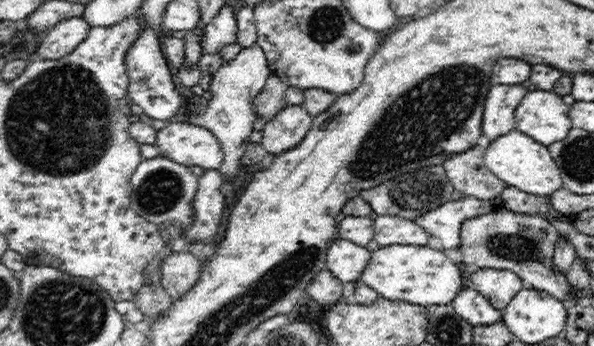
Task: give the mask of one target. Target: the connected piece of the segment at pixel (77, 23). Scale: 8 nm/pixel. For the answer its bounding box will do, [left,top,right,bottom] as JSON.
[36,17,92,59]

